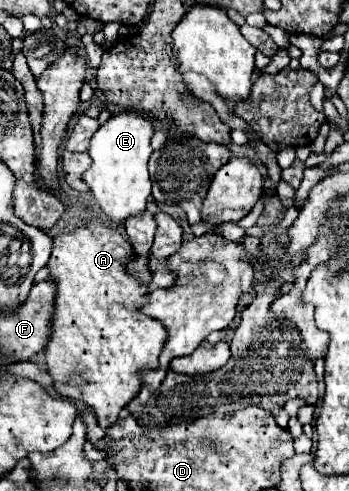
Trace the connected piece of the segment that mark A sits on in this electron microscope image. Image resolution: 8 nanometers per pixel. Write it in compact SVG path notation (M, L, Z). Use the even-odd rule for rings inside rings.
M85 209L85 215L87 215L87 223L85 223L85 225L77 227L75 231L61 233L61 235L53 237L53 247L51 257L49 257L49 263L47 263L47 269L49 269L49 277L51 277L53 283L55 283L55 307L53 307L53 315L51 315L51 335L49 335L49 341L47 341L47 345L45 345L45 363L47 363L49 373L51 373L51 377L53 377L53 387L55 387L55 391L57 391L61 397L77 399L77 401L83 401L85 405L89 405L91 411L95 413L99 425L101 425L103 429L107 429L109 425L115 423L119 411L139 393L141 383L139 383L137 371L143 369L143 367L157 367L157 357L159 357L161 347L163 347L163 343L165 343L165 327L163 327L159 321L153 321L153 319L149 319L147 315L143 315L143 313L139 311L139 305L143 305L143 303L147 301L147 287L141 285L139 281L135 281L135 279L125 271L125 263L127 263L127 259L133 255L133 249L131 249L129 241L127 241L115 227L108 227L96 218L97 215L95 215L93 209ZM75 371L81 371L81 373L85 375L85 379L87 379L85 385L81 385L81 387L69 387L69 385L67 385L67 377L69 377L71 373L75 373Z

